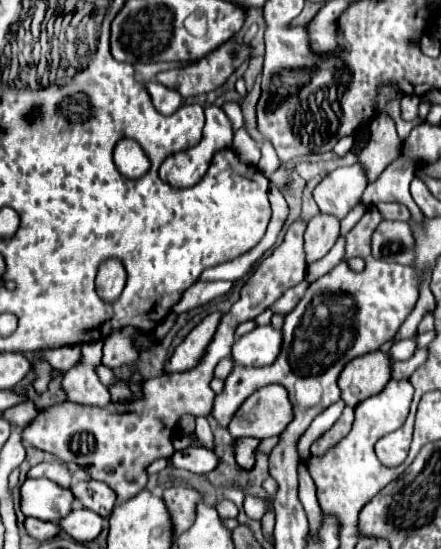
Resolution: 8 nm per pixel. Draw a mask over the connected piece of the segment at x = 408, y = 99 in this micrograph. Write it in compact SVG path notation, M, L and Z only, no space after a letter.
M404 95L401 99L401 116L405 121L412 121L418 115L420 98L415 95Z

